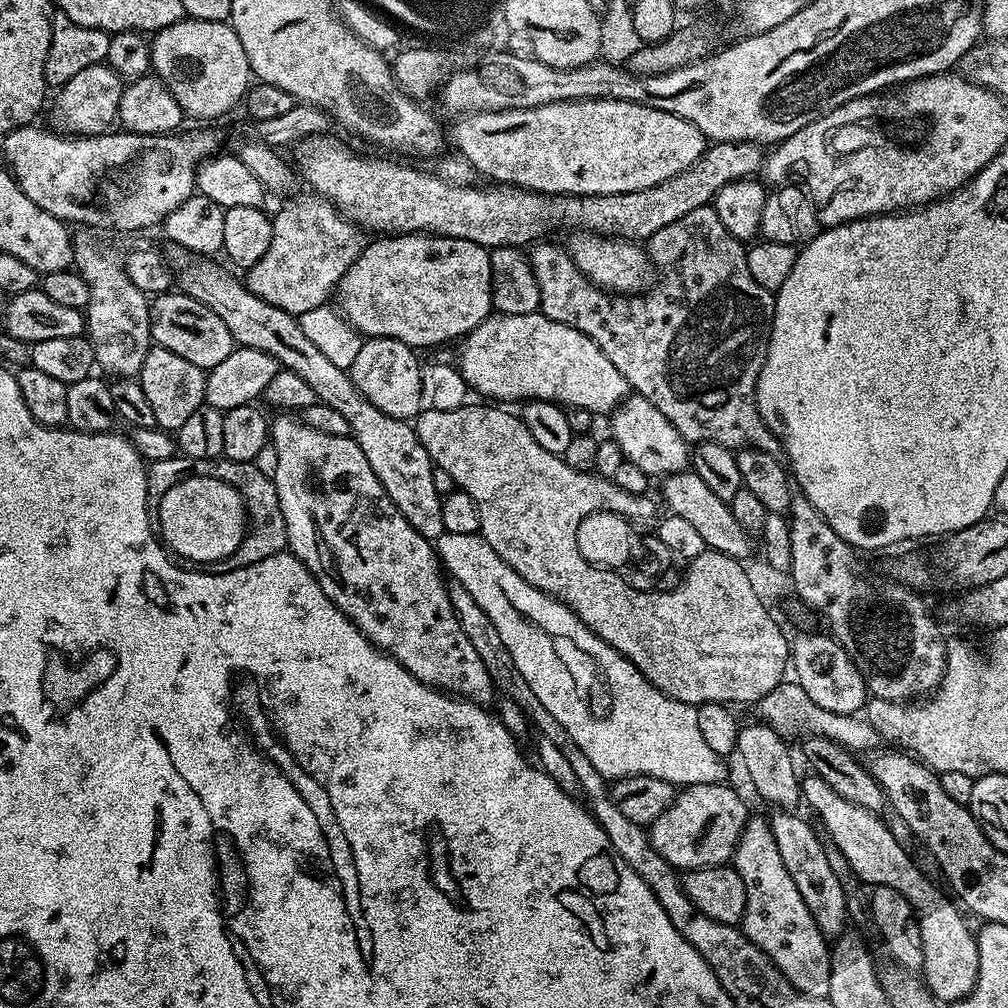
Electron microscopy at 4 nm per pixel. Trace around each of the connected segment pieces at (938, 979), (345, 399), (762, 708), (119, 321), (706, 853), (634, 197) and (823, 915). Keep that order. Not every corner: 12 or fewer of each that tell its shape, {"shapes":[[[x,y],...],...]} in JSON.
{"shapes":[[[821,776],[800,794],[868,886],[898,890],[920,923],[922,980],[945,1005],[970,995],[978,946],[877,813]],[[181,244],[175,287],[214,310],[239,347],[270,354],[351,437],[402,518],[444,533],[437,473],[415,427],[382,414],[216,258]],[[794,680],[758,700],[787,740],[826,737],[856,754],[880,744],[865,717],[823,710]],[[86,226],[72,235],[95,365],[137,377],[151,303]],[[689,784],[647,829],[677,870],[736,855],[750,809],[730,786]],[[759,144],[709,145],[622,194],[451,184],[294,145],[313,193],[372,234],[520,248],[555,228],[644,242],[757,175]],[[795,811],[770,820],[778,854],[825,938],[849,923],[825,841]]]}

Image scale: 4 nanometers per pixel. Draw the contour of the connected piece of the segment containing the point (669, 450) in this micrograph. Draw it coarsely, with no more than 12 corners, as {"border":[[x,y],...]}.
{"border":[[646,398],[611,413],[610,438],[650,478],[685,471],[690,445]]}

